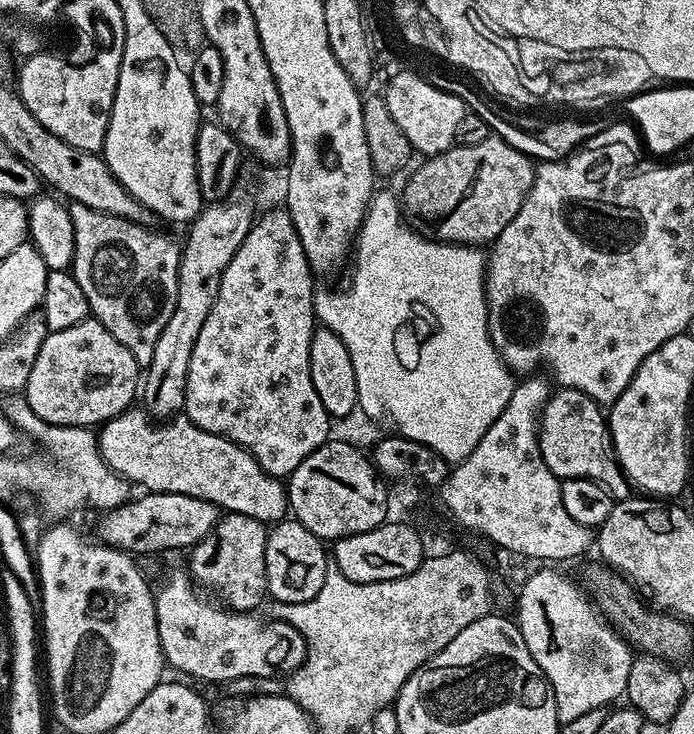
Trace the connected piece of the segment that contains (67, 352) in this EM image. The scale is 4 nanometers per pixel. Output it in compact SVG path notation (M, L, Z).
M94 318L78 322L78 326L69 326L66 330L49 332L42 342L38 356L34 359L33 370L26 389L26 397L34 414L48 423L61 424L64 427L103 426L107 420L127 412L133 407L138 389L142 384L142 365Z

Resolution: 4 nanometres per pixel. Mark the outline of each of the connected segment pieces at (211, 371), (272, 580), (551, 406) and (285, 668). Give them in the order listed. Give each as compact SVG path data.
M287 207L272 208L269 212L261 211L246 234L246 238L242 238L242 246L238 246L238 254L230 258L230 266L226 266L222 274L214 310L210 310L206 323L198 333L198 342L194 342L194 350L190 354L190 370L186 378L183 415L187 416L190 422L194 422L194 426L210 434L225 436L235 444L240 444L256 459L258 466L266 470L266 474L281 478L291 476L294 470L298 470L298 466L302 466L306 458L310 458L310 454L314 454L314 450L318 450L318 446L328 443L330 439L328 433L330 417L326 406L322 406L322 401L318 399L318 394L314 391L314 382L310 378L310 338L318 326L312 279L314 279L313 270L308 265L308 259L302 250L302 242L298 238L298 230L294 230L294 222L290 218Z
M294 518L277 520L268 528L266 538L266 582L268 596L281 604L294 602L310 602L318 590L322 590L322 582L326 582L326 574L330 571L330 556L326 551L325 541L318 539L302 522Z
M557 387L549 395L544 411L538 417L538 435L546 466L561 480L586 478L601 484L612 495L613 501L629 499L630 484L616 459L605 409L582 394L582 390Z
M180 566L180 568L172 568L164 576L164 581L161 582L160 588L155 589L156 598L156 621L158 622L158 638L160 645L164 651L164 658L169 669L177 668L180 672L185 672L193 681L196 680L240 680L243 676L272 676L275 672L284 672L283 674L291 674L304 665L304 659L308 653L306 642L302 638L302 634L298 630L294 630L294 626L290 626L284 620L275 618L267 618L263 620L262 617L256 616L260 614L253 614L252 612L234 612L231 608L217 602L215 599L209 598L197 585L194 583L187 567Z

